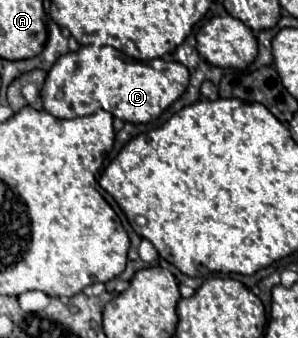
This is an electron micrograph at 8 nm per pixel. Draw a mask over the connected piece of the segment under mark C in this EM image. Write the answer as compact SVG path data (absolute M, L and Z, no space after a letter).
M82 46L78 52L70 52L56 60L40 96L44 110L56 118L88 116L102 108L122 122L148 124L178 100L186 88L188 68L180 62L166 62L162 58L136 62L112 46Z

